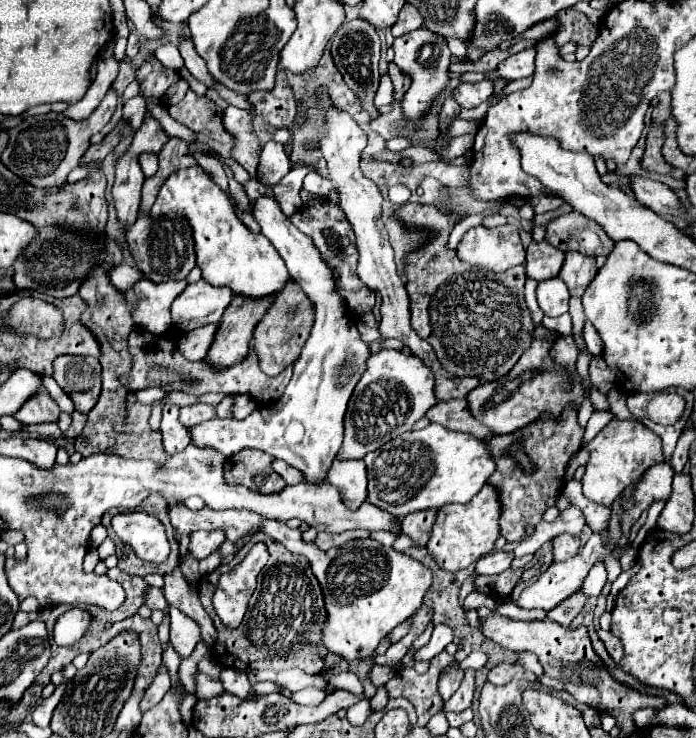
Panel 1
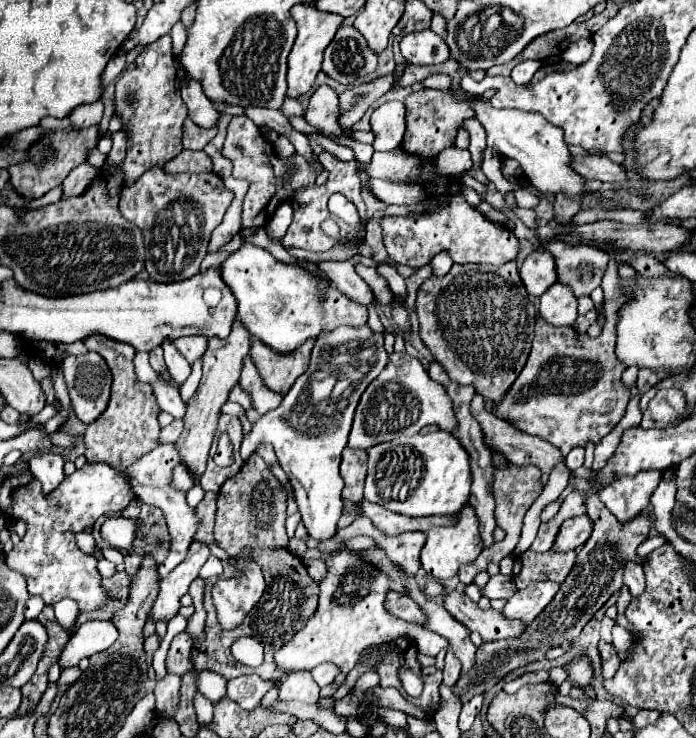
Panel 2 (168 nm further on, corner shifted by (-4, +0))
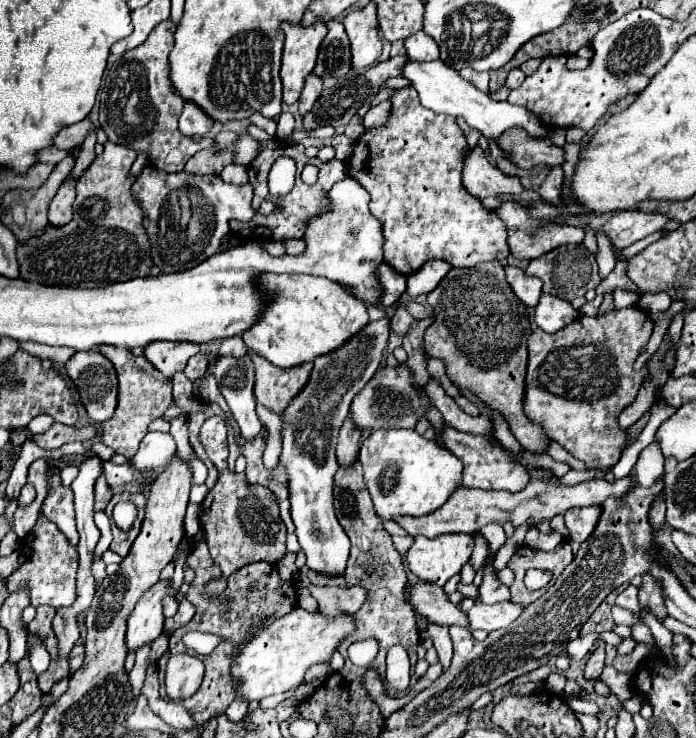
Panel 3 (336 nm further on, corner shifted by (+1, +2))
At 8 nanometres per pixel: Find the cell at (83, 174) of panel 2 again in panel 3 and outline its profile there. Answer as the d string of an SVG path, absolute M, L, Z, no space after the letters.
M68 181L66 185L62 185L56 193L56 197L50 203L50 211L48 211L48 221L52 227L62 227L66 223L72 221L72 201L74 201L74 181Z

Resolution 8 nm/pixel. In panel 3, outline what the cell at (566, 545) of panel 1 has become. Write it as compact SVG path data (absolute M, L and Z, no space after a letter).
M590 505L590 507L574 507L570 509L564 519L566 519L566 527L570 531L570 541L572 543L582 543L586 541L592 531L596 529L598 521L600 521L600 513L602 507L600 505Z

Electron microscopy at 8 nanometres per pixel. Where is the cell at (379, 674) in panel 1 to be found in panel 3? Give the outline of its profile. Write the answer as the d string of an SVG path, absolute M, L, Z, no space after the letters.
M234 701L228 705L226 709L226 715L230 719L236 719L236 721L242 721L246 717L246 711L248 711L248 703L246 701Z

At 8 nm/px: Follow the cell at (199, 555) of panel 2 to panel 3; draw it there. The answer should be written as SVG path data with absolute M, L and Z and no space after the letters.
M158 581L150 591L146 591L138 601L134 611L128 617L126 629L126 647L128 653L136 653L144 645L152 643L164 631L164 615L162 615L162 597L166 597L166 581Z

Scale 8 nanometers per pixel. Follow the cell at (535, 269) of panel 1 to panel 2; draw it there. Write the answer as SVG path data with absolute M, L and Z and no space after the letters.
M535 249L519 269L519 275L523 279L523 285L531 295L543 295L553 281L557 281L557 271L555 271L555 259L549 251L545 249Z

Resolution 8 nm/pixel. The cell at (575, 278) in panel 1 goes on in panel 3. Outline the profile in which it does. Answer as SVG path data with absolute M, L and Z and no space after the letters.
M562 245L562 247L552 249L552 253L546 253L544 257L530 261L526 267L526 275L542 279L542 283L544 283L542 291L548 295L554 295L554 297L562 297L564 301L582 297L586 291L596 289L602 281L602 277L598 275L598 263L584 245Z

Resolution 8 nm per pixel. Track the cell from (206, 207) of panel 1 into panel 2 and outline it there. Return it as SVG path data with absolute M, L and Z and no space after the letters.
M241 243L237 251L227 255L219 269L225 285L237 299L237 315L243 325L255 339L267 343L277 353L295 351L305 339L315 339L323 329L367 323L367 307L353 303L335 287L321 293L315 279L301 267L277 261L267 249L253 243Z

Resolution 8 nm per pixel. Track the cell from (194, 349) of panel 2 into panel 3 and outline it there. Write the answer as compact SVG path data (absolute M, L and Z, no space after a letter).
M154 341L144 347L144 357L158 369L162 371L164 377L172 377L178 371L184 371L186 361L200 351L200 345L192 343L172 343L172 341Z

